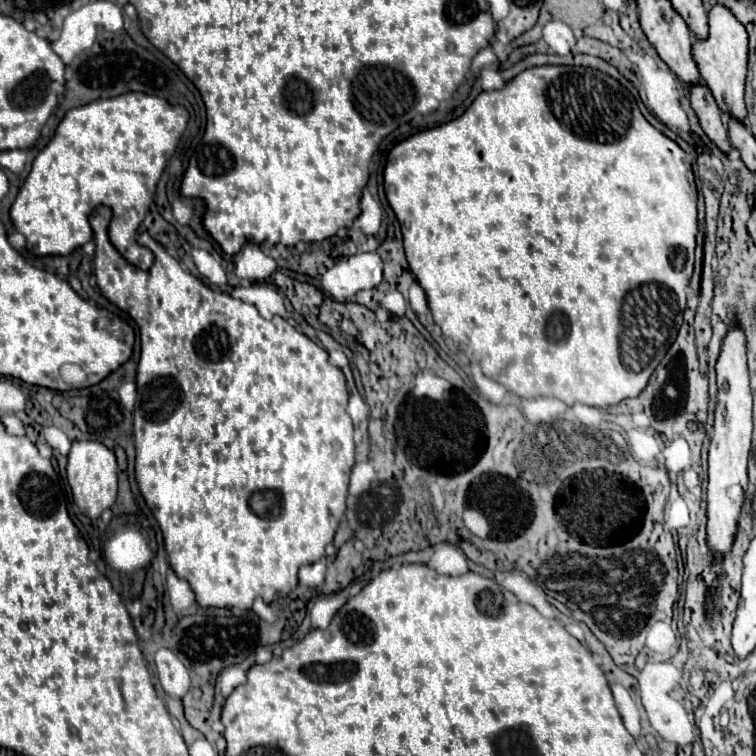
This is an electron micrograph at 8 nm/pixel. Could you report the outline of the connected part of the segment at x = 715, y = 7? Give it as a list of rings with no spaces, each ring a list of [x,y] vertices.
[[[712,4],[708,12],[710,32],[708,38],[694,38],[692,56],[696,60],[698,72],[706,86],[712,90],[716,104],[730,116],[744,120],[744,76],[746,76],[746,60],[748,60],[748,32],[744,24],[726,8],[724,4]]]

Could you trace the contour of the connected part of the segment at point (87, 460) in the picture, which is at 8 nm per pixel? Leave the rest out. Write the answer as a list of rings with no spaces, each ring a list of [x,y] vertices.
[[[74,440],[70,454],[68,454],[68,484],[72,488],[74,502],[78,510],[96,520],[102,516],[106,508],[110,508],[116,500],[116,488],[118,488],[118,468],[116,468],[116,458],[114,452],[108,450],[100,442],[90,442],[90,440]]]

